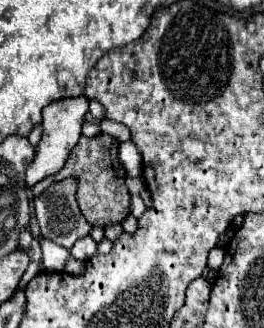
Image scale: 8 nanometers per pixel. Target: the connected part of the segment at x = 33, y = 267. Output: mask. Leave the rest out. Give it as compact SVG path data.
M30 262L28 264L28 268L26 268L26 272L22 274L22 280L20 280L20 286L18 286L18 290L24 290L26 288L26 284L38 274L38 272L42 272L42 262Z

